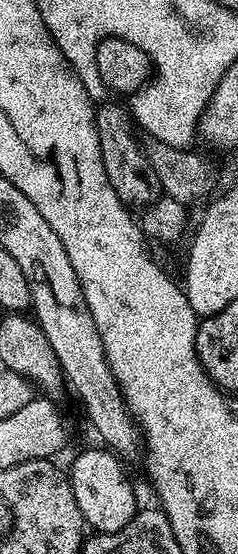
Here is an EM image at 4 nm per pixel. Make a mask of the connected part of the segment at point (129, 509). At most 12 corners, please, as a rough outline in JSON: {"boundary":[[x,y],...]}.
{"boundary":[[107,447],[78,453],[67,473],[96,534],[122,530],[136,488]]}

